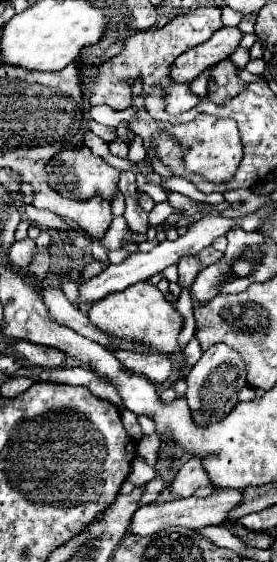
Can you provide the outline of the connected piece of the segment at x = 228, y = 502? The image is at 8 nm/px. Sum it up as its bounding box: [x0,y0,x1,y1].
[128,489,242,535]

